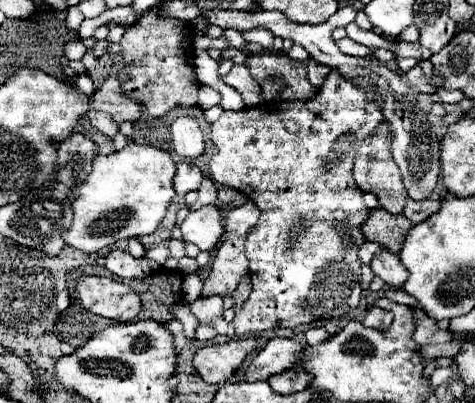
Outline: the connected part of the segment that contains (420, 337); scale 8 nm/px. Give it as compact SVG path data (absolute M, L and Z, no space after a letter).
M413 307L413 319L415 319L415 333L413 339L417 345L427 345L427 343L445 343L451 339L449 331L439 331L435 321L427 317L421 309Z

